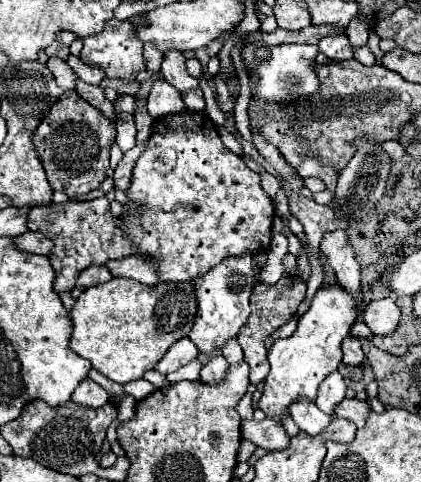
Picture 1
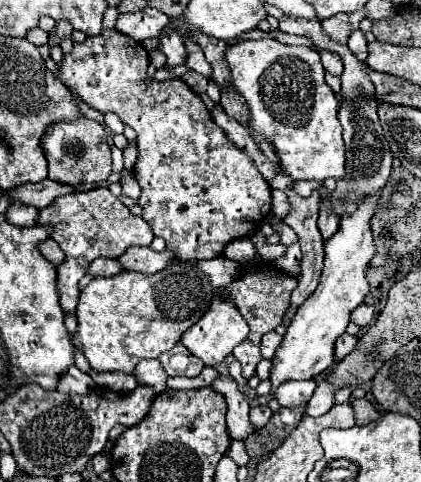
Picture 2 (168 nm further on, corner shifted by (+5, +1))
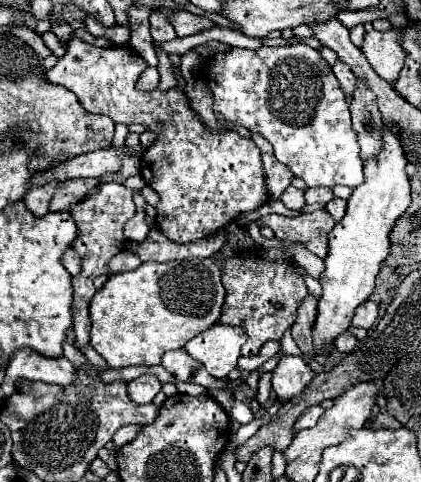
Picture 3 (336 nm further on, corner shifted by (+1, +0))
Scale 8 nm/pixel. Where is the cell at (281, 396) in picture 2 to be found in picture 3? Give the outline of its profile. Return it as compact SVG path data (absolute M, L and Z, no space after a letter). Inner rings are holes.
M284 356L274 368L272 390L280 400L290 400L306 390L316 372L298 356Z

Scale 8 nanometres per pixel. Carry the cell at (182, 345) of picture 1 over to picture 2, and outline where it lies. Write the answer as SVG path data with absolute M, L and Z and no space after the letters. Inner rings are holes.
M158 359L140 361L140 363L136 365L136 369L134 369L134 375L136 375L136 379L138 379L142 385L150 387L156 395L166 389L166 379L168 379L168 375L166 375L166 371L162 369L162 365L158 363Z

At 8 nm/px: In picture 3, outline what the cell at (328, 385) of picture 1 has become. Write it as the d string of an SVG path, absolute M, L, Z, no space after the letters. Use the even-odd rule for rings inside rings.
M310 406L310 408L298 418L298 422L294 424L294 430L298 432L298 430L304 430L304 428L312 428L312 426L316 426L318 418L320 418L324 412L326 412L326 410L324 410L322 406Z

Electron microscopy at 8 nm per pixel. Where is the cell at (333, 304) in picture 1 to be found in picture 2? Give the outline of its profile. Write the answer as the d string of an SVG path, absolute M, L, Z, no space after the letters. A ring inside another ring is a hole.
M380 193L366 195L352 215L340 217L338 231L324 243L324 267L316 291L306 299L306 303L294 315L284 341L272 359L272 391L290 379L314 379L324 373L334 363L334 341L346 331L350 323L350 311L356 309L364 297L370 293L366 281L366 269L376 253L374 237L370 229L370 219L380 203Z

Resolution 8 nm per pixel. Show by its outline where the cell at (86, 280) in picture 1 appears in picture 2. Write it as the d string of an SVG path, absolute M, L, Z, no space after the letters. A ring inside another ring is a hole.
M106 257L92 261L88 267L88 273L94 277L112 277L112 275L118 275L122 271L124 271L124 267L120 265L118 259L106 259Z

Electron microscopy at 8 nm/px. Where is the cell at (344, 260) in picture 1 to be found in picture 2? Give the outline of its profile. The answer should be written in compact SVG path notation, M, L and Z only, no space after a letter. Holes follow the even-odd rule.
M322 197L320 217L318 217L318 229L320 229L322 237L330 239L338 231L338 225L340 225L340 217L334 211L330 211L330 199Z

